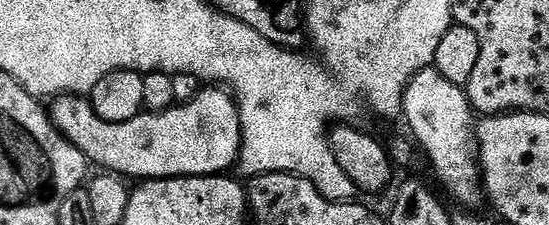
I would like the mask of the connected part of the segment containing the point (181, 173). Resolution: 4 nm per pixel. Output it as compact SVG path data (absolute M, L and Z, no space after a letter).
M210 85L199 91L198 96L196 96L190 103L177 104L168 108L167 111L143 113L137 115L132 121L124 121L123 123L109 123L108 121L104 121L98 114L96 114L96 112L94 112L94 107L90 104L89 98L81 95L59 95L51 103L54 104L49 104L48 107L50 117L57 125L59 131L66 136L66 139L72 141L72 145L76 145L76 149L80 149L80 153L84 153L91 164L99 163L99 165L102 166L102 169L119 177L127 177L126 175L131 175L132 178L138 179L134 181L149 181L152 179L180 179L183 177L220 175L229 172L229 167L233 168L235 164L237 164L238 156L242 154L242 126L240 125L238 105L234 101L233 94L231 94L229 90L223 89L218 85Z

